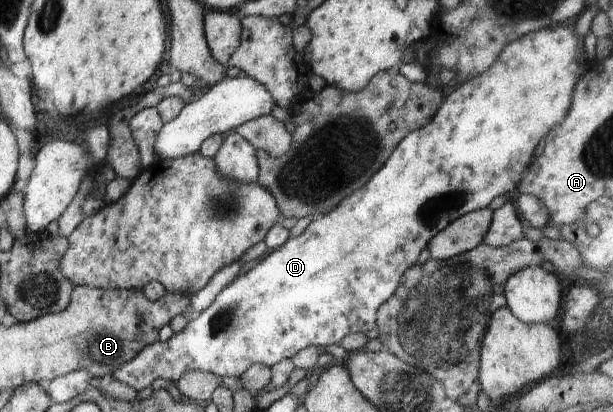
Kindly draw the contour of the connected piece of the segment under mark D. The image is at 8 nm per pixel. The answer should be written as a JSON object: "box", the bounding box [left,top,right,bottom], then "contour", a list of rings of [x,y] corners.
{"box":[90,25,587,392],"contour":[[[563,25],[555,26],[554,28],[544,28],[507,43],[497,57],[497,60],[488,70],[468,81],[454,83],[446,91],[445,100],[433,115],[430,123],[419,130],[406,134],[402,138],[402,141],[394,148],[387,162],[366,182],[366,185],[363,185],[359,190],[345,197],[338,204],[338,207],[325,213],[322,219],[312,221],[300,236],[289,237],[282,247],[274,250],[268,257],[264,257],[258,265],[248,272],[240,274],[232,283],[229,283],[218,293],[216,299],[204,311],[201,311],[198,317],[188,322],[188,325],[182,331],[174,334],[165,342],[154,342],[146,346],[134,359],[118,367],[112,375],[104,377],[93,376],[90,380],[90,386],[101,389],[106,384],[111,383],[113,379],[116,379],[116,381],[122,381],[122,383],[130,385],[134,391],[138,392],[146,389],[146,387],[150,387],[150,383],[159,377],[177,383],[181,376],[190,370],[205,371],[217,375],[222,379],[224,377],[235,377],[238,379],[251,365],[262,364],[272,367],[279,361],[290,360],[293,355],[296,355],[307,347],[337,347],[347,334],[365,334],[367,331],[374,329],[377,326],[378,308],[396,291],[402,274],[418,261],[420,251],[429,245],[430,240],[437,233],[440,233],[455,219],[466,215],[468,212],[488,208],[488,205],[492,203],[492,199],[496,199],[500,195],[508,195],[509,191],[512,191],[514,188],[516,189],[517,184],[523,178],[525,170],[532,162],[534,149],[538,147],[538,143],[542,141],[542,137],[554,125],[558,125],[558,123],[562,123],[562,119],[566,119],[566,109],[570,109],[570,99],[572,99],[574,85],[580,81],[582,73],[585,73],[587,69],[586,63],[582,61],[582,45],[584,45],[584,39],[582,39],[582,42],[581,39],[578,39],[575,29]]]}

